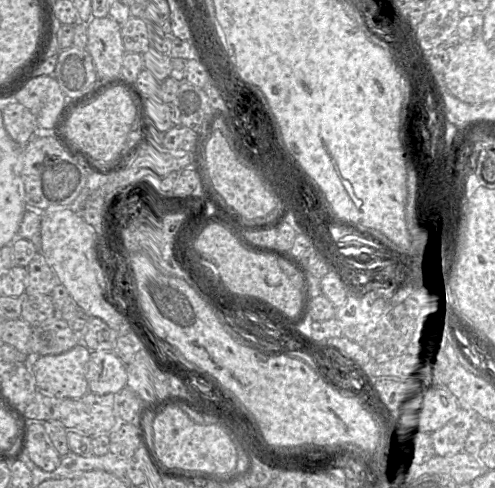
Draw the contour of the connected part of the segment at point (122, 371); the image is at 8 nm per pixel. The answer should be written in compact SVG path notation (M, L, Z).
M91 351L87 362L89 392L115 394L126 387L127 365L113 351Z

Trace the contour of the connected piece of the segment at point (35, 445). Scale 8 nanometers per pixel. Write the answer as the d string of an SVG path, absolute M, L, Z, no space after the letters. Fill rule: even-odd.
M28 420L26 450L30 461L42 470L51 472L58 467L62 457L53 446L43 422Z

